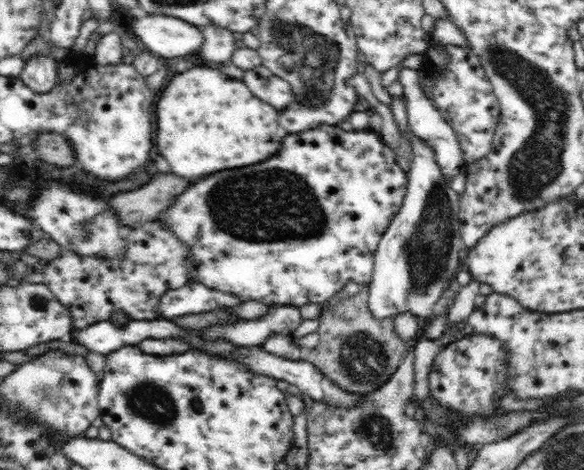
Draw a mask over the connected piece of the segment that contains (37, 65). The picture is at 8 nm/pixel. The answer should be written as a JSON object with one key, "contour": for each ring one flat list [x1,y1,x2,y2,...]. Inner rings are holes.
{"contour":[[35,55,25,61,25,67,20,72,20,79,37,94,47,94,53,90,58,81,57,69,59,62,52,56]]}

